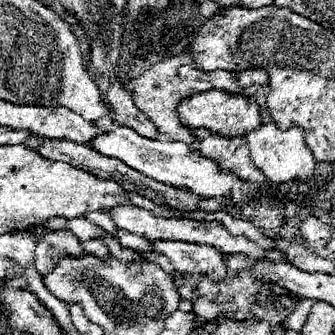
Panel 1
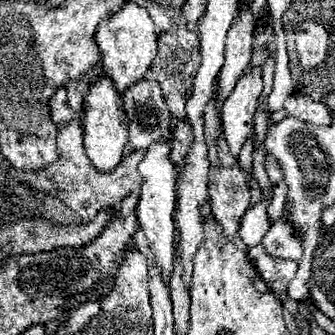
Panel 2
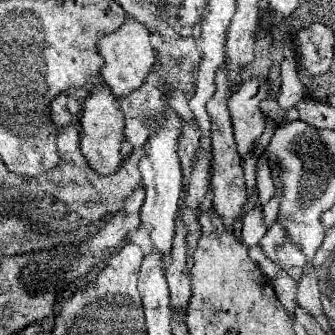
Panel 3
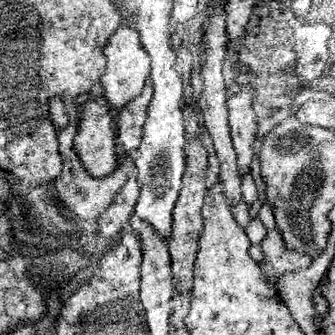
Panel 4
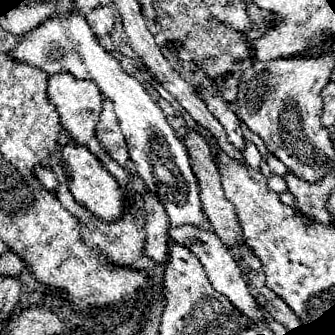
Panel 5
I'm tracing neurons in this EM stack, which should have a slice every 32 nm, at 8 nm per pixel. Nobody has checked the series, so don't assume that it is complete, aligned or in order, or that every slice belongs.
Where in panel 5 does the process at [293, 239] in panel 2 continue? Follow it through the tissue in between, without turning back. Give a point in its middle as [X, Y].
[311, 198]

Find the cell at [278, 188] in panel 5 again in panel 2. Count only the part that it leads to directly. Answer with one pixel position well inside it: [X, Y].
[256, 224]

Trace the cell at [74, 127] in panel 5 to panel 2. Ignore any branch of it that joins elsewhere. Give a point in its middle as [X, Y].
[129, 39]

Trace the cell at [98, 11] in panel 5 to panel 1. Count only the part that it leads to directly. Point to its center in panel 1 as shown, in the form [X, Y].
[316, 234]

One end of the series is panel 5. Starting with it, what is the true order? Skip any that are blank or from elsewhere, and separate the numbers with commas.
5, 4, 1, 3, 2

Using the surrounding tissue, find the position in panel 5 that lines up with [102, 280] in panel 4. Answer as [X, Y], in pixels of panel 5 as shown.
[175, 297]

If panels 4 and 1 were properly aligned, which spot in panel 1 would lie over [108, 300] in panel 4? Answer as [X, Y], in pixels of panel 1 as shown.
[62, 69]

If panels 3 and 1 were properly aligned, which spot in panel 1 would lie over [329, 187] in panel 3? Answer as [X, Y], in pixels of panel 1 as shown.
[104, 317]

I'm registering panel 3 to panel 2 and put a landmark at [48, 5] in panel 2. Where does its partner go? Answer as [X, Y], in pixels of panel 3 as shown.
[55, 6]

